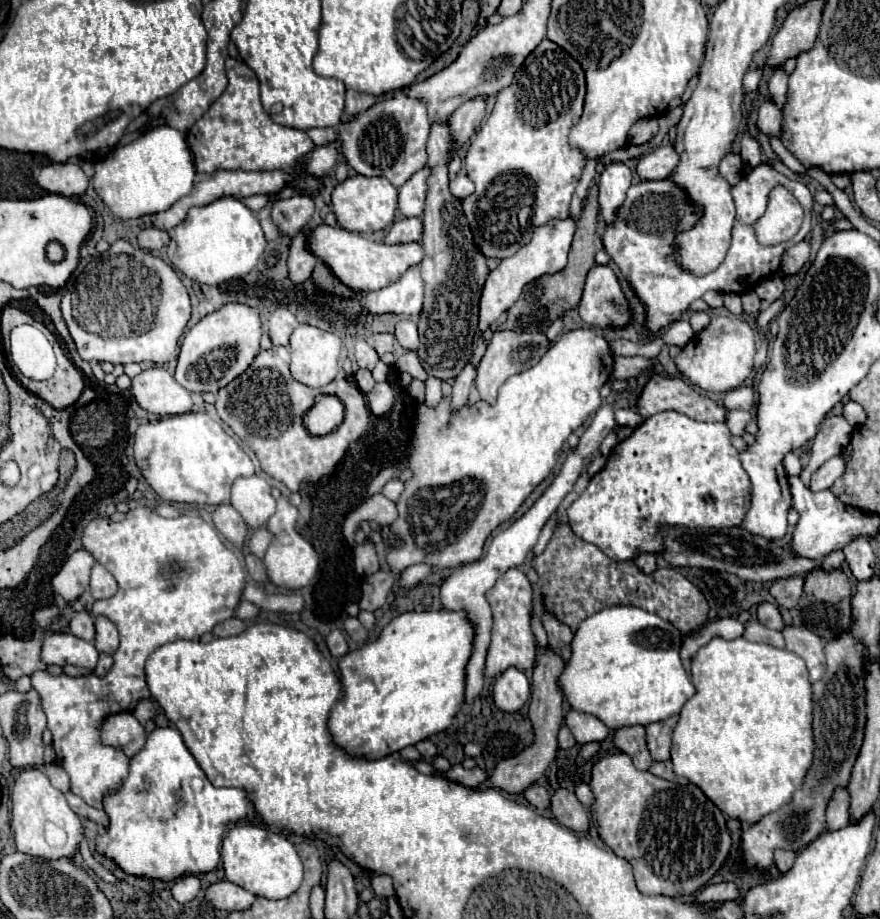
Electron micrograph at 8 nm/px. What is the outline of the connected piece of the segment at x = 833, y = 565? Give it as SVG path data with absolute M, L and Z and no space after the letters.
M837 550L837 552L831 552L829 556L825 556L825 558L823 558L823 562L819 564L819 568L821 568L821 570L825 570L825 572L831 572L831 570L841 568L843 560L845 560L843 552L841 552L841 550Z

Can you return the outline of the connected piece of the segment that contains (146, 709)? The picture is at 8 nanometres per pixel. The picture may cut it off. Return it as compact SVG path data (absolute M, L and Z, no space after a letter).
M143 700L143 702L139 702L139 706L133 710L133 716L145 726L149 720L153 720L153 718L157 716L157 712L159 712L159 706L155 706L153 702Z

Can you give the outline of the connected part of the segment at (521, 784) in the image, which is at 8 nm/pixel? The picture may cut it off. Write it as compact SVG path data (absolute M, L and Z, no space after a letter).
M551 648L539 650L537 666L535 666L535 672L533 672L531 704L529 704L529 720L531 720L531 726L533 726L533 732L535 732L533 744L529 744L517 756L501 760L495 766L493 776L489 780L485 780L479 786L479 790L499 788L499 790L505 790L509 794L517 794L517 792L523 792L525 788L529 788L535 780L539 780L543 776L545 768L555 758L555 752L557 752L557 732L559 732L559 726L563 722L563 708L561 708L563 694L561 694L561 688L557 686L559 684L559 676L563 672L563 666L565 666L565 662Z

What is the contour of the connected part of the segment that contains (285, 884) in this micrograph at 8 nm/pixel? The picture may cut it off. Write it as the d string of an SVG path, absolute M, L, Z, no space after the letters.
M241 822L227 830L221 848L221 862L229 882L269 900L291 896L303 880L303 864L295 846L283 834L275 834L257 824Z

